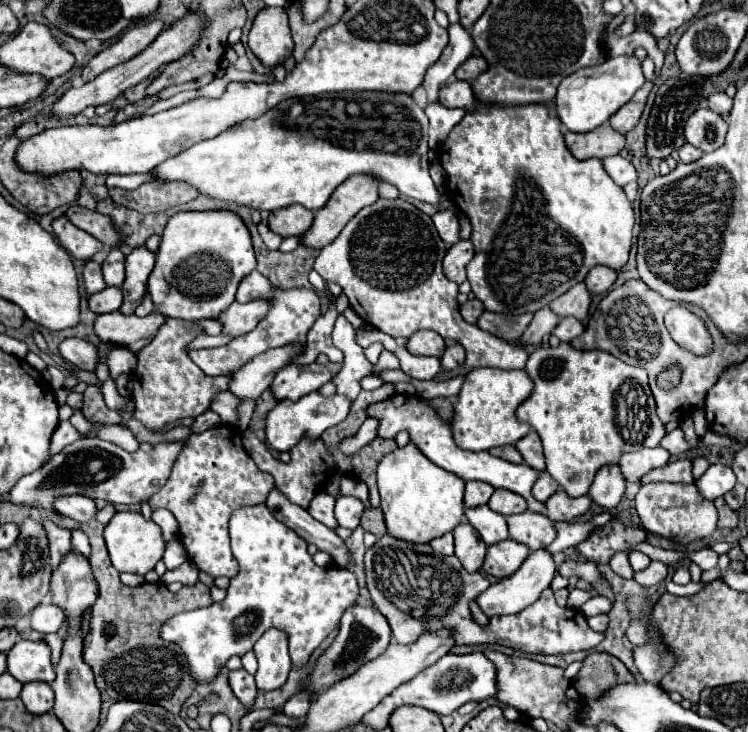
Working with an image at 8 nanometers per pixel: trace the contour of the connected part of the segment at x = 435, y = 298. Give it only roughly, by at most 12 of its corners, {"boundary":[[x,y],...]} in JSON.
{"boundary":[[402,198],[362,208],[314,270],[392,338],[434,330],[466,366],[528,352],[462,318],[446,246]]}

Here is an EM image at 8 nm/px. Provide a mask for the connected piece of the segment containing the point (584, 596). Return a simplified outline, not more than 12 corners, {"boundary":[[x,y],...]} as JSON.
{"boundary":[[570,590],[568,604],[570,608],[580,608],[590,598],[588,592]]}

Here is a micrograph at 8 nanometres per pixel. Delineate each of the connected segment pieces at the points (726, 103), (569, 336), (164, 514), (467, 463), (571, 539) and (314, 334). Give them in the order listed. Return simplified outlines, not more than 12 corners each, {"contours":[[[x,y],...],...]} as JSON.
{"contours":[[[726,92],[710,94],[708,108],[724,116],[732,108]],[[564,318],[552,334],[570,342],[584,332],[580,320]],[[154,510],[152,520],[166,542],[178,538],[178,522],[168,510]],[[394,394],[368,406],[380,438],[406,430],[418,450],[462,480],[532,496],[538,474],[454,444],[450,422],[420,396]],[[554,522],[550,552],[582,542],[596,526],[590,522]],[[332,302],[324,316],[308,332],[306,352],[296,360],[310,364],[318,354],[342,362],[334,350],[330,332],[338,312]]]}

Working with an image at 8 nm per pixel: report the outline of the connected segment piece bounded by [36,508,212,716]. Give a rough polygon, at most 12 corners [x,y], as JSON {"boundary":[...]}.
{"boundary":[[98,520],[82,528],[98,582],[84,660],[112,700],[178,716],[196,688],[160,628],[210,606],[208,586],[124,586]]}

